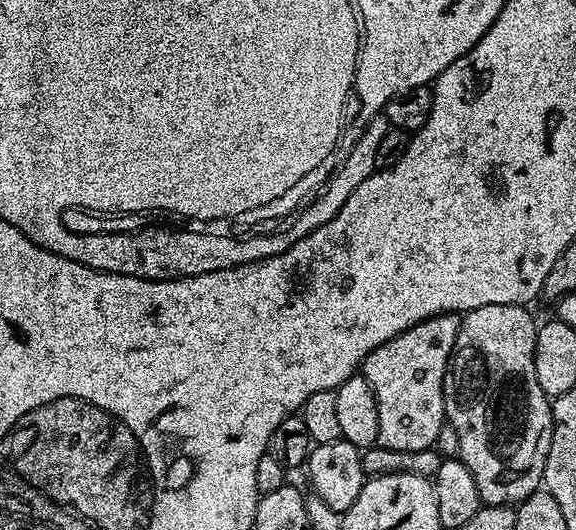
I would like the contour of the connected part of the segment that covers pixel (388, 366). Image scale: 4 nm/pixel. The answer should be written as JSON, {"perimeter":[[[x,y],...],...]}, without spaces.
{"perimeter":[[[436,314],[411,328],[399,332],[387,344],[379,344],[361,363],[360,373],[371,384],[379,408],[379,436],[377,445],[383,448],[395,448],[395,452],[419,452],[432,450],[438,445],[437,437],[447,426],[445,417],[445,397],[443,384],[449,367],[449,358],[453,354],[455,336],[459,336],[461,318],[456,314]]]}

